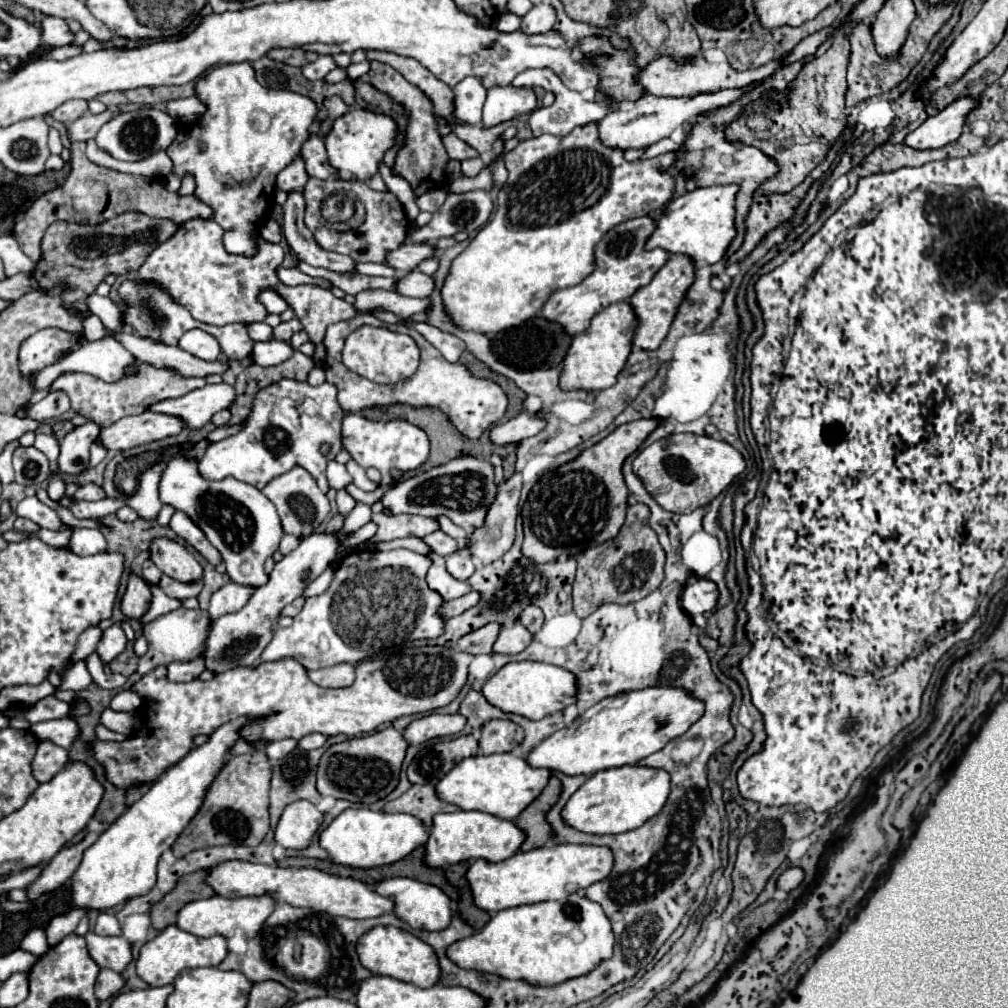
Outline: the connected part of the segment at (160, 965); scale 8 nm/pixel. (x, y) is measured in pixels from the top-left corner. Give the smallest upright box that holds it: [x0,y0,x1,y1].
[136,925,228,985]

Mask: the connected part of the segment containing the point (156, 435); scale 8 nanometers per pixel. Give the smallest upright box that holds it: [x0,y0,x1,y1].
[96,411,182,451]

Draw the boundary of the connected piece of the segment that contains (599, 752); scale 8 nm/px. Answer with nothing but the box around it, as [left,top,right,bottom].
[528,687,704,775]

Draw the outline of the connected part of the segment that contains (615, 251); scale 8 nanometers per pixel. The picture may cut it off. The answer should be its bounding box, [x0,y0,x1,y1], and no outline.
[542,217,668,335]

